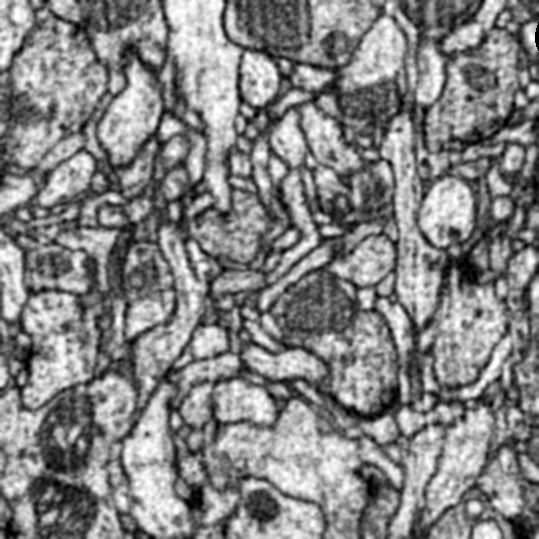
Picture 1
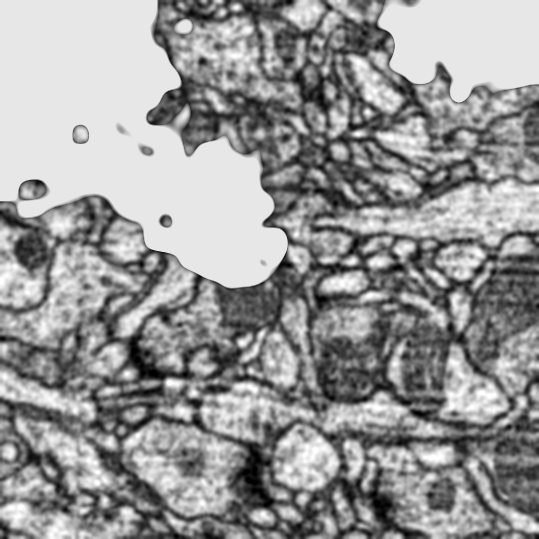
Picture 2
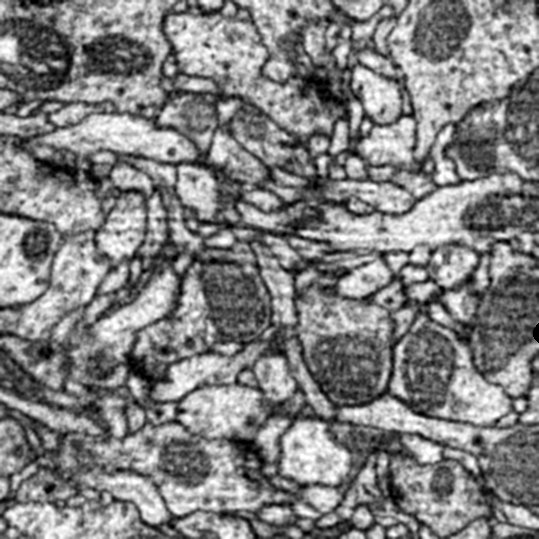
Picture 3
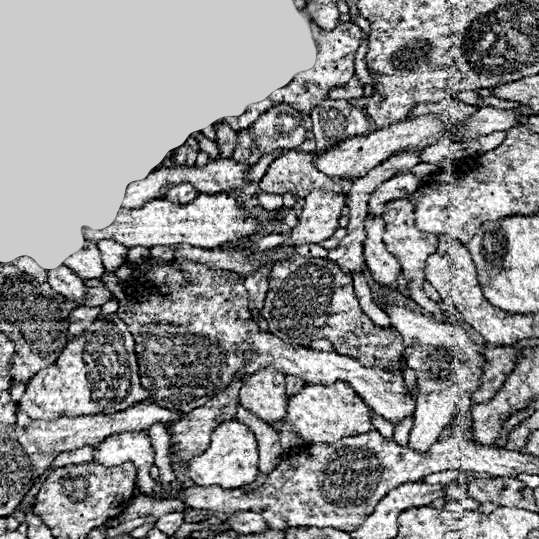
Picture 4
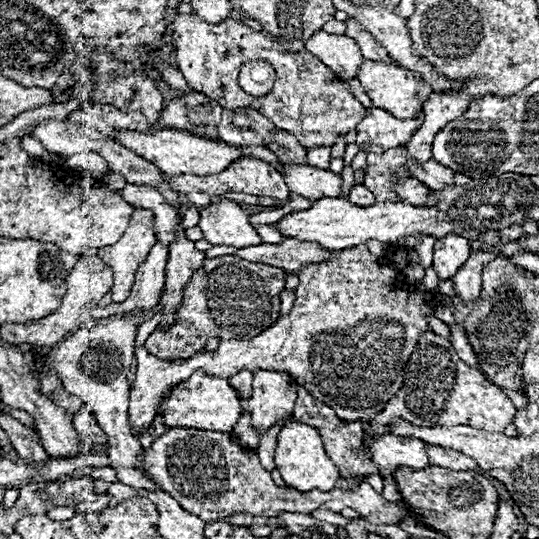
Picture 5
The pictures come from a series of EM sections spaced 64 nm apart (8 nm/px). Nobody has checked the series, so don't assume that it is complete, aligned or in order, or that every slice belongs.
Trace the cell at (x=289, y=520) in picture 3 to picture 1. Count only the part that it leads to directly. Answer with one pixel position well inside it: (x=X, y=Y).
(x=500, y=250)

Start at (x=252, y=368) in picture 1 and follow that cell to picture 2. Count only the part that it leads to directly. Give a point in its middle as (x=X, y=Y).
(x=173, y=293)

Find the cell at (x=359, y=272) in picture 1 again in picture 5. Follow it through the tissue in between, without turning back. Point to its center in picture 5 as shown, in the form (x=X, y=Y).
(x=274, y=394)

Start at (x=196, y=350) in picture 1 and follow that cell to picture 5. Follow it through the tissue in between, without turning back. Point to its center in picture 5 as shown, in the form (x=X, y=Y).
(x=224, y=223)

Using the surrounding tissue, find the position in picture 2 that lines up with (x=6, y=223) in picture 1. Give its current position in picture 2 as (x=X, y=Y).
(x=328, y=15)

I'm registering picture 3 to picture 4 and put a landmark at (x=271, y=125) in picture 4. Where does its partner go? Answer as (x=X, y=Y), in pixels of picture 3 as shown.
(x=262, y=128)

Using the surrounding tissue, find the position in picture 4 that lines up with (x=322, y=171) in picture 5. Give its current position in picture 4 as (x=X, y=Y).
(x=227, y=163)

